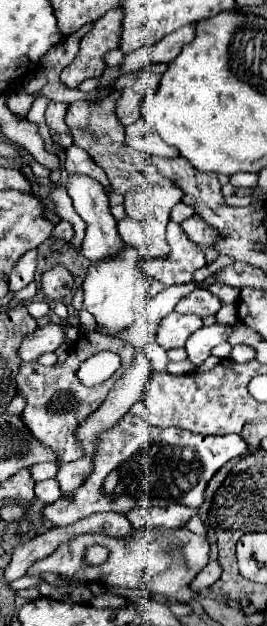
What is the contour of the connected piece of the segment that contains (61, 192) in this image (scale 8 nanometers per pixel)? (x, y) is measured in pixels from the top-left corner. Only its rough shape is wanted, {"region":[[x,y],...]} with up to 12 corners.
{"region":[[55,184],[49,202],[61,220],[73,226],[71,244],[81,252],[85,222],[73,210],[73,202],[63,184]]}

